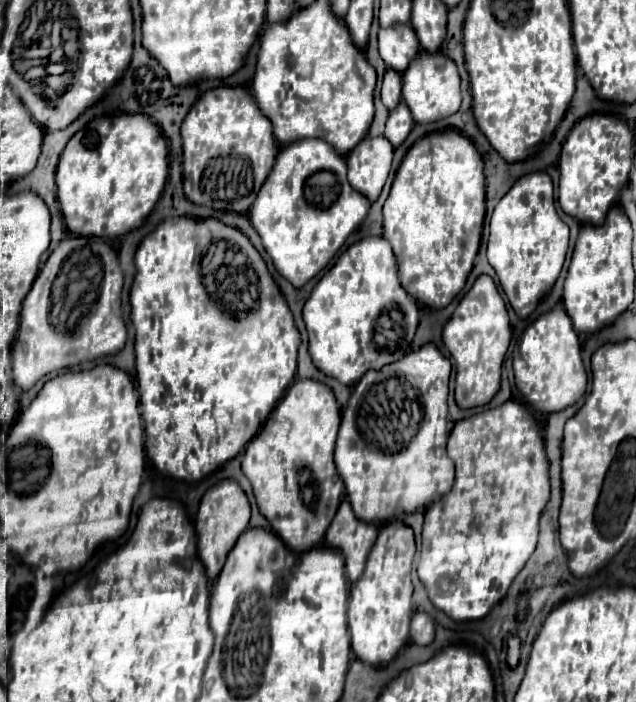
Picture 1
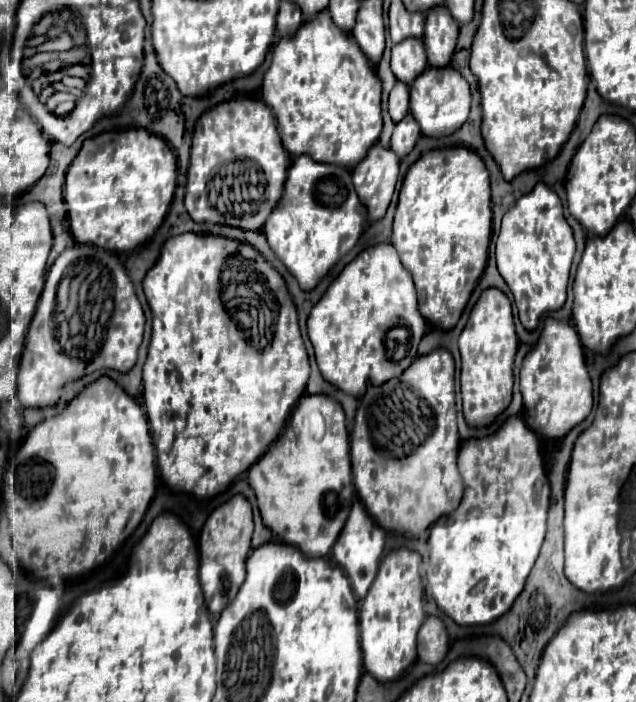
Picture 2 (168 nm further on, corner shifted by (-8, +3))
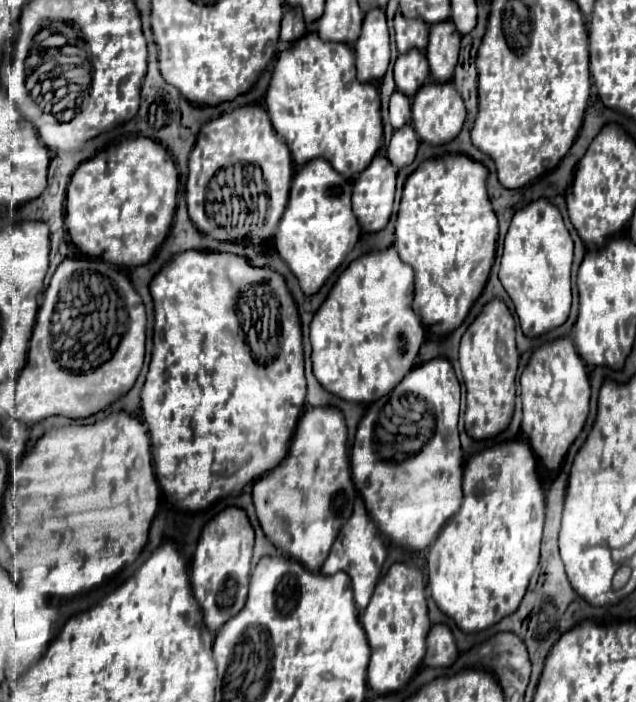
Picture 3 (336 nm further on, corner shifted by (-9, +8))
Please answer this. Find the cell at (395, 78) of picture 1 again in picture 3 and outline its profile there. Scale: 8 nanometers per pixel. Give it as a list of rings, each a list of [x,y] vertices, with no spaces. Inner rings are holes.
[[[393,92],[389,100],[389,118],[391,126],[397,130],[399,126],[411,122],[411,98],[405,96],[403,92]]]

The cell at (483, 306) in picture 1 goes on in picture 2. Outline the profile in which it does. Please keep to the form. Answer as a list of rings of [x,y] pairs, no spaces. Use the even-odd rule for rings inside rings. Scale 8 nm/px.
[[[486,289],[480,295],[478,303],[470,313],[466,329],[458,339],[458,347],[462,357],[460,385],[464,401],[464,419],[470,427],[488,427],[512,401],[512,365],[518,349],[512,305],[500,289]]]

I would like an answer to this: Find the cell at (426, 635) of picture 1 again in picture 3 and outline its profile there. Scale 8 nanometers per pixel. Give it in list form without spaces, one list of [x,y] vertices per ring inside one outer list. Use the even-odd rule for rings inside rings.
[[[433,624],[427,634],[427,654],[423,658],[425,666],[451,666],[457,658],[457,646],[451,630],[445,624]]]

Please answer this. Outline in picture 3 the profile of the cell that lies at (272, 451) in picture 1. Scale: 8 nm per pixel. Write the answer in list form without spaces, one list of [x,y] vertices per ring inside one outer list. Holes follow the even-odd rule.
[[[333,406],[307,408],[297,422],[287,458],[253,482],[253,502],[261,528],[277,548],[291,554],[307,570],[317,572],[343,522],[351,518],[353,500],[345,418]]]

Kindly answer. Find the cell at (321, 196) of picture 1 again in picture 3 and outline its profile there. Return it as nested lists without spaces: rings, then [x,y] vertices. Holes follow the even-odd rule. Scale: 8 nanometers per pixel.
[[[323,158],[303,164],[293,178],[289,204],[275,234],[275,248],[307,296],[315,294],[335,272],[357,244],[359,234],[359,222],[351,210],[351,182]]]

